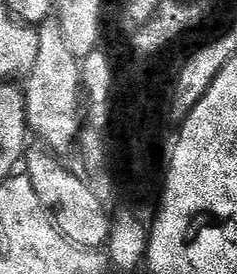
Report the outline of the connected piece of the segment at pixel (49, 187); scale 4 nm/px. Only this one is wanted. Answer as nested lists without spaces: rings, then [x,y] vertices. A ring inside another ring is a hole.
[[[45,148],[40,149],[30,149],[23,159],[23,170],[25,166],[24,173],[31,180],[31,188],[35,188],[35,196],[43,200],[53,222],[63,232],[65,238],[85,249],[102,249],[109,241],[112,224],[107,206],[95,196],[88,181],[80,173],[72,174],[57,159],[60,157],[56,153]]]

